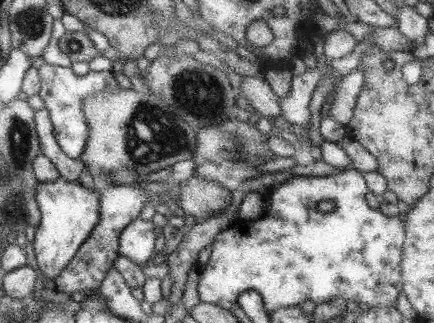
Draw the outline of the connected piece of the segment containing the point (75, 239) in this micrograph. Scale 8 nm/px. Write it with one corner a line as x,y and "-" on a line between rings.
59,176
56,181
37,182
35,194
39,210
41,211
41,221
37,226
38,229
36,229
33,241
36,263
38,264
38,269
42,271
42,275
52,281
72,261
79,247
90,237
92,230
98,225
98,221
100,221
99,191
95,188
94,190
84,188
81,183
66,181

